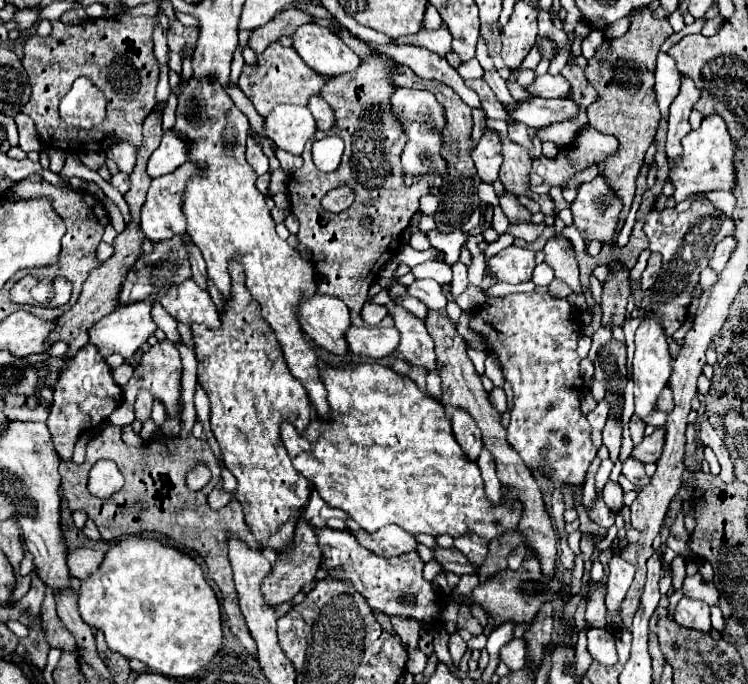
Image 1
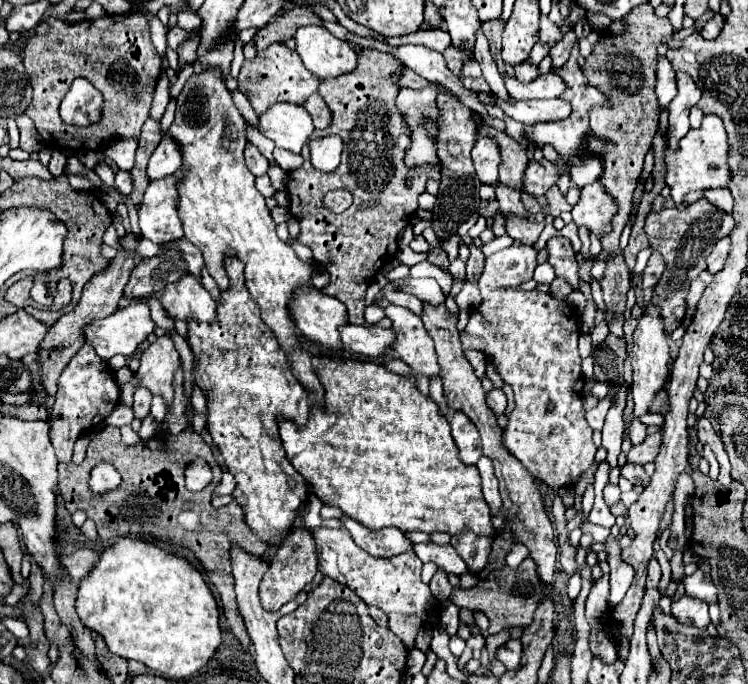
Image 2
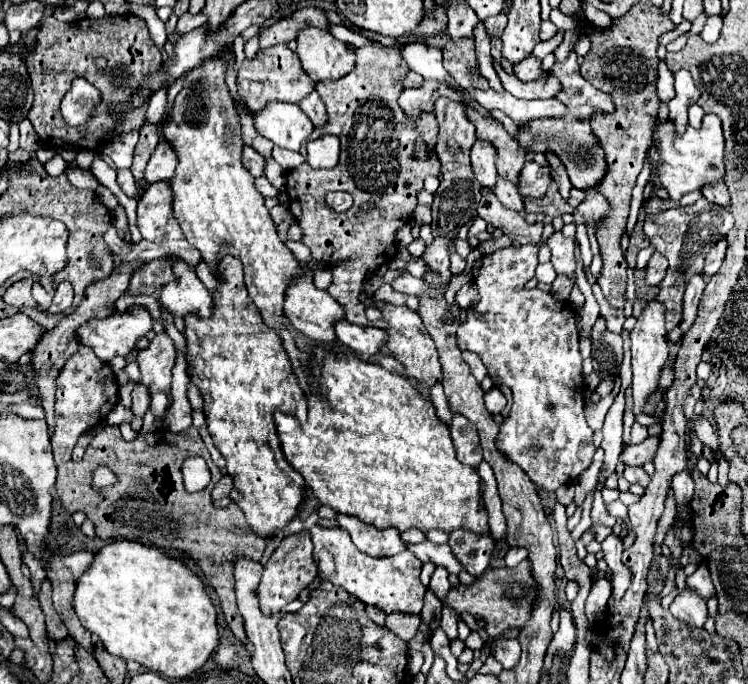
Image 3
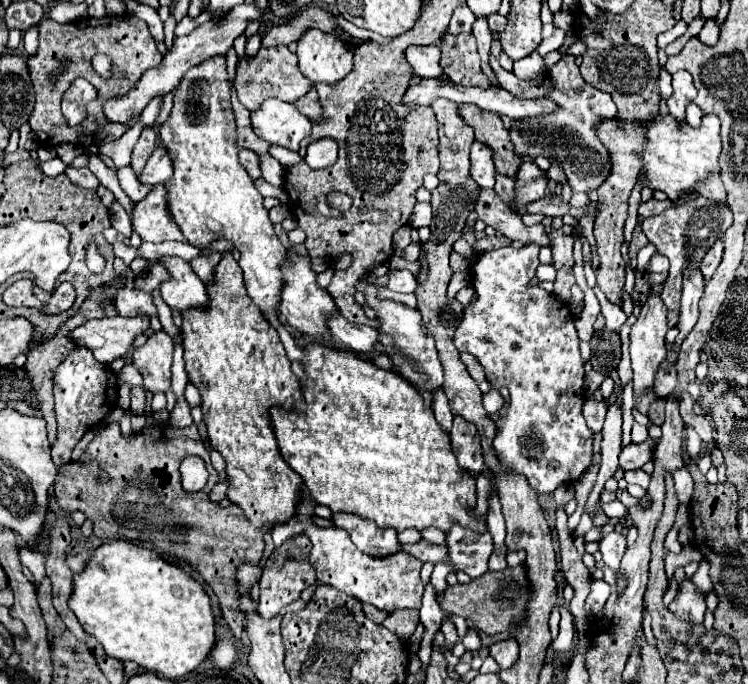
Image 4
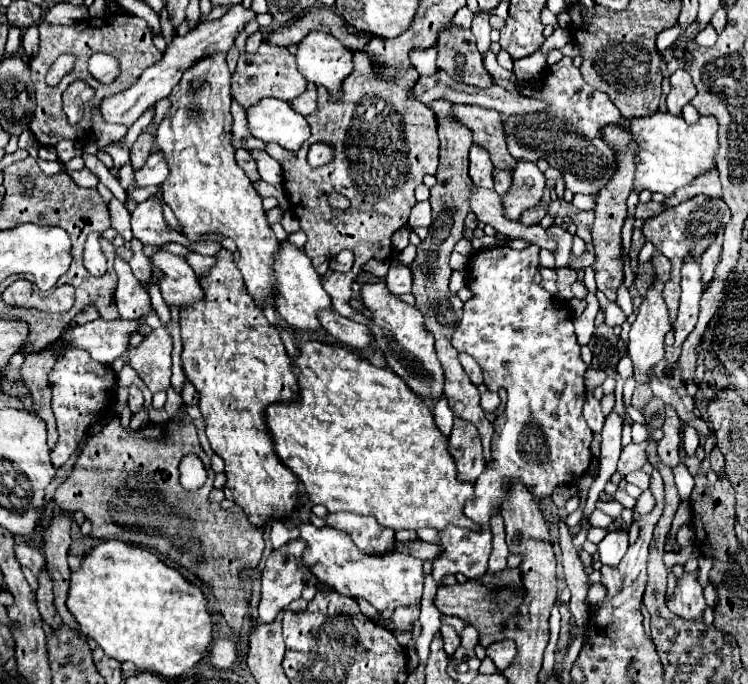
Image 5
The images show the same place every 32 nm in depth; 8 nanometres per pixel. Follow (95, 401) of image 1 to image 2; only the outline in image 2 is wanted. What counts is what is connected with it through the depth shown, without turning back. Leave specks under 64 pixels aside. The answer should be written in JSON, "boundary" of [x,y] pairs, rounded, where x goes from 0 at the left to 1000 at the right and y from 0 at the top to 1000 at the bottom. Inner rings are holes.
{"boundary":[[[112,503],[78,553],[72,611],[67,617],[67,640],[78,675],[94,675],[96,655],[104,637],[139,617],[142,608],[158,594],[158,588],[160,588],[160,570],[152,556],[152,544],[139,526],[134,526],[134,520],[128,520],[128,515],[118,503]]]}

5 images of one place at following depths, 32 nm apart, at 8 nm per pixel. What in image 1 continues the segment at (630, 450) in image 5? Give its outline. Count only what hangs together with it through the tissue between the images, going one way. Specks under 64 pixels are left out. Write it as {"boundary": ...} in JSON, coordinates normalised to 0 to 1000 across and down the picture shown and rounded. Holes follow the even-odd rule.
{"boundary":[[[880,626],[874,635],[864,637],[853,652],[848,652],[845,658],[845,670],[856,673],[856,675],[874,675],[882,667],[882,655],[888,652],[888,626]]]}

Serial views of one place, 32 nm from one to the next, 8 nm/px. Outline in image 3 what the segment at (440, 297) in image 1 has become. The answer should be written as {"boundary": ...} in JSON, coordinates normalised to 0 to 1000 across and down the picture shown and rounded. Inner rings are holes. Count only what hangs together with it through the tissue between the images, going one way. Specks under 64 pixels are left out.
{"boundary":[[[540,398],[540,401],[529,404],[529,406],[524,409],[524,421],[527,421],[529,427],[553,430],[553,433],[559,433],[559,430],[564,430],[564,427],[578,427],[578,421],[572,421],[572,418],[567,415],[567,409],[553,406],[548,398]]]}

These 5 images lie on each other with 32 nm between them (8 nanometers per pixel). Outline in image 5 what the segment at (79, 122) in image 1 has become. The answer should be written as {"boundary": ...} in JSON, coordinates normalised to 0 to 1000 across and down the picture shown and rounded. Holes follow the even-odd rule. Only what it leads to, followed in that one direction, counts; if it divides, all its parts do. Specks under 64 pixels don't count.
{"boundary":[[[96,120],[86,135],[86,164],[94,181],[104,181],[110,173],[110,152],[123,143],[123,129],[115,120]]]}

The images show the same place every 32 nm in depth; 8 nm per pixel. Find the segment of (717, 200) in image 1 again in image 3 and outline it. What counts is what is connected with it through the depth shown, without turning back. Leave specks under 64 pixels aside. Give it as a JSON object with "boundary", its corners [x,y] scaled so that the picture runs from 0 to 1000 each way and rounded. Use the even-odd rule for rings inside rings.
{"boundary":[[[947,269],[947,272],[939,272],[936,275],[936,281],[939,281],[939,287],[941,289],[947,289],[949,295],[955,295],[955,298],[963,298],[963,301],[968,301],[968,304],[976,304],[976,292],[973,292],[973,278],[968,275],[968,269]]]}

